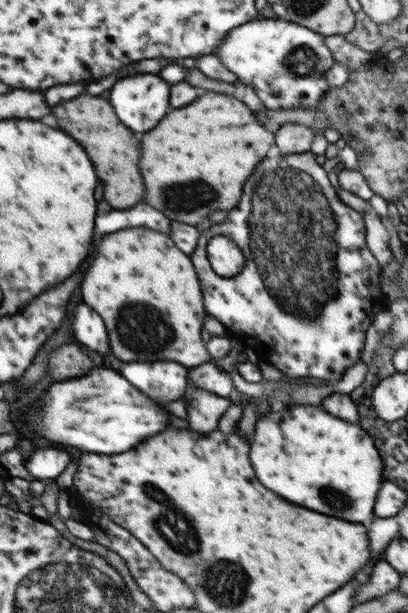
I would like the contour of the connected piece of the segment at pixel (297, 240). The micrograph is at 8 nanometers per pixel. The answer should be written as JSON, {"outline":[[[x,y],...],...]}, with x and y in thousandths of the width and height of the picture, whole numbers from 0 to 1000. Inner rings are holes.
{"outline":[[[760,245],[752,248],[733,248],[733,251],[684,251],[667,258],[650,258],[635,264],[635,271],[620,277],[620,287],[610,287],[610,294],[600,297],[600,313],[591,320],[591,330],[581,336],[581,343],[564,343],[547,362],[517,370],[502,377],[490,377],[488,392],[478,409],[468,414],[493,473],[502,473],[498,480],[498,493],[502,493],[502,506],[507,512],[522,519],[532,519],[542,529],[559,538],[559,548],[569,558],[581,558],[600,566],[615,566],[630,576],[632,591],[650,591],[664,594],[686,604],[699,617],[760,617],[772,623],[789,626],[811,626],[831,622],[853,600],[860,600],[882,587],[885,568],[895,561],[895,542],[914,520],[919,512],[951,506],[949,485],[934,475],[934,444],[936,434],[926,424],[909,414],[909,408],[897,395],[897,369],[887,349],[870,344],[855,334],[841,331],[836,323],[816,302],[806,297],[801,282],[792,277],[777,261],[777,253]],[[532,383],[551,383],[596,409],[600,416],[600,431],[591,437],[591,444],[581,444],[576,450],[561,454],[542,452],[527,445],[515,432],[507,418],[507,396],[517,388]]]}

